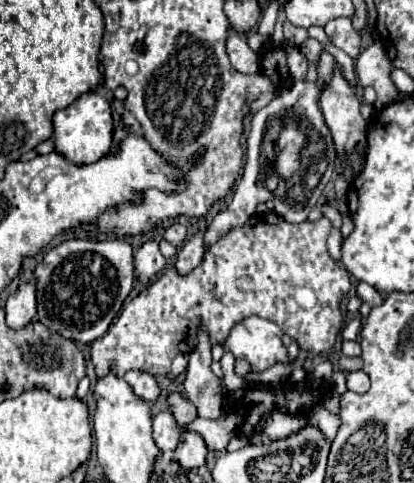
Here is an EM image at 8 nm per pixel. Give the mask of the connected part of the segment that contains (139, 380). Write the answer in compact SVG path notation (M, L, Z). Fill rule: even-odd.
M128 371L124 375L124 379L130 383L134 393L144 401L154 403L160 397L160 385L158 385L156 377L150 375L150 373L146 373L146 371Z

